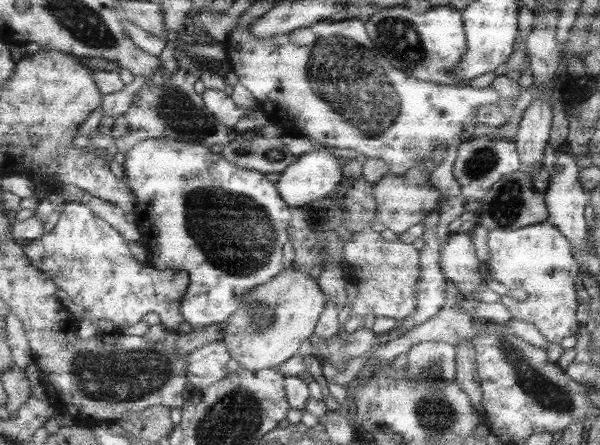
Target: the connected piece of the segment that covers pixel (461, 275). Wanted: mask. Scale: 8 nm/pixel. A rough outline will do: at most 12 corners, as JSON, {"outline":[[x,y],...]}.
{"outline":[[471,233],[449,235],[440,267],[457,295],[484,288]]}

